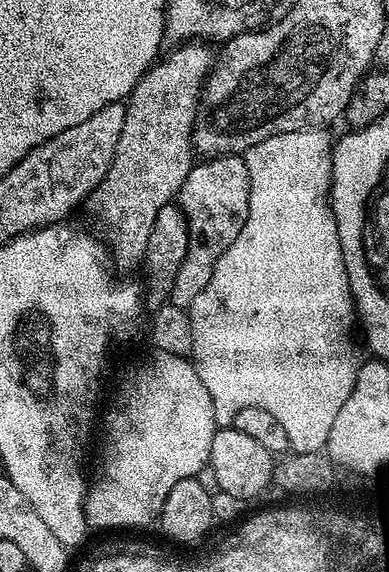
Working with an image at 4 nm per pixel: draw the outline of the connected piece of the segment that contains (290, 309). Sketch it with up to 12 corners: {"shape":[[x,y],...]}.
{"shape":[[329,130],[243,154],[186,310],[217,426],[320,453],[356,382]]}

